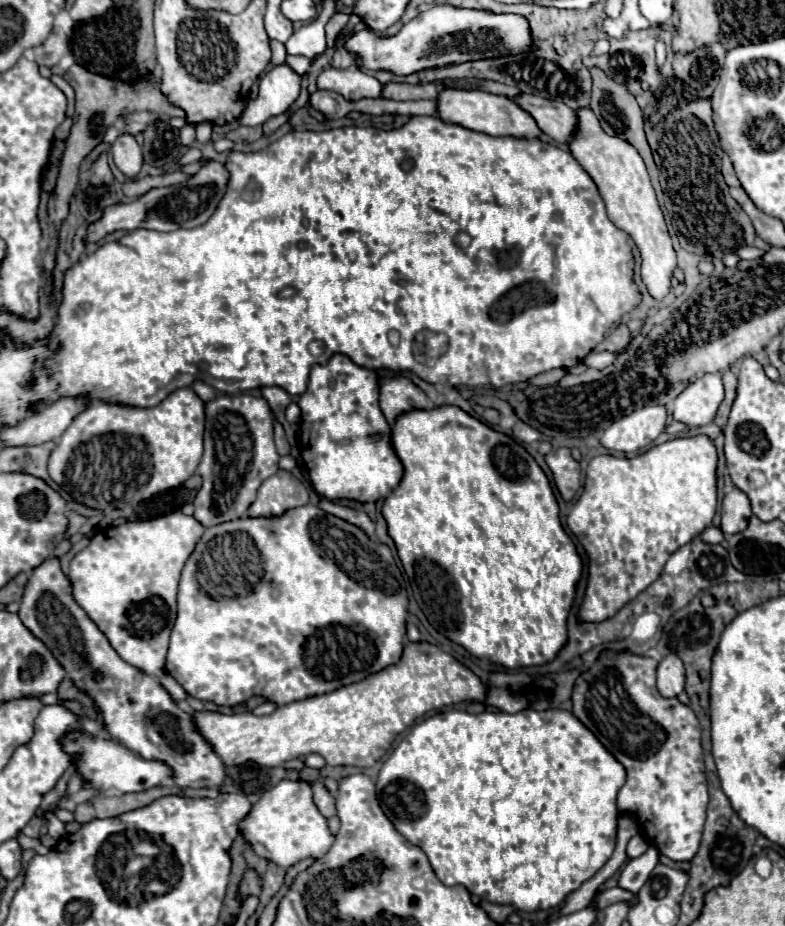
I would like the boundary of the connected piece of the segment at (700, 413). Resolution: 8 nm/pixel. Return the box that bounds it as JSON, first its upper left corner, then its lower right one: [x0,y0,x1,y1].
[672,375,724,427]

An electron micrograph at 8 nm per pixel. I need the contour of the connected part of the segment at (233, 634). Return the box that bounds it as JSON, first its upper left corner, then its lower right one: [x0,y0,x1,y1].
[166,505,408,705]

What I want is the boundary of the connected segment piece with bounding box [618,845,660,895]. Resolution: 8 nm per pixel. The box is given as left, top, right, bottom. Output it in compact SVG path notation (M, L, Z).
M650 845L644 855L636 857L636 859L630 859L630 861L624 865L622 873L620 873L618 887L620 887L620 889L626 889L626 891L630 891L630 893L634 893L634 895L638 895L640 887L646 883L646 879L650 877L652 869L656 867L658 855L660 855L658 849L656 849L654 845Z

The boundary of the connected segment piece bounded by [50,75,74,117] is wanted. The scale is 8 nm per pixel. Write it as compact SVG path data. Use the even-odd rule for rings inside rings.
M52 75L50 77L50 81L68 97L68 109L66 109L66 117L72 117L74 115L74 91L72 91L72 87L62 79L62 77L58 77L58 75Z

